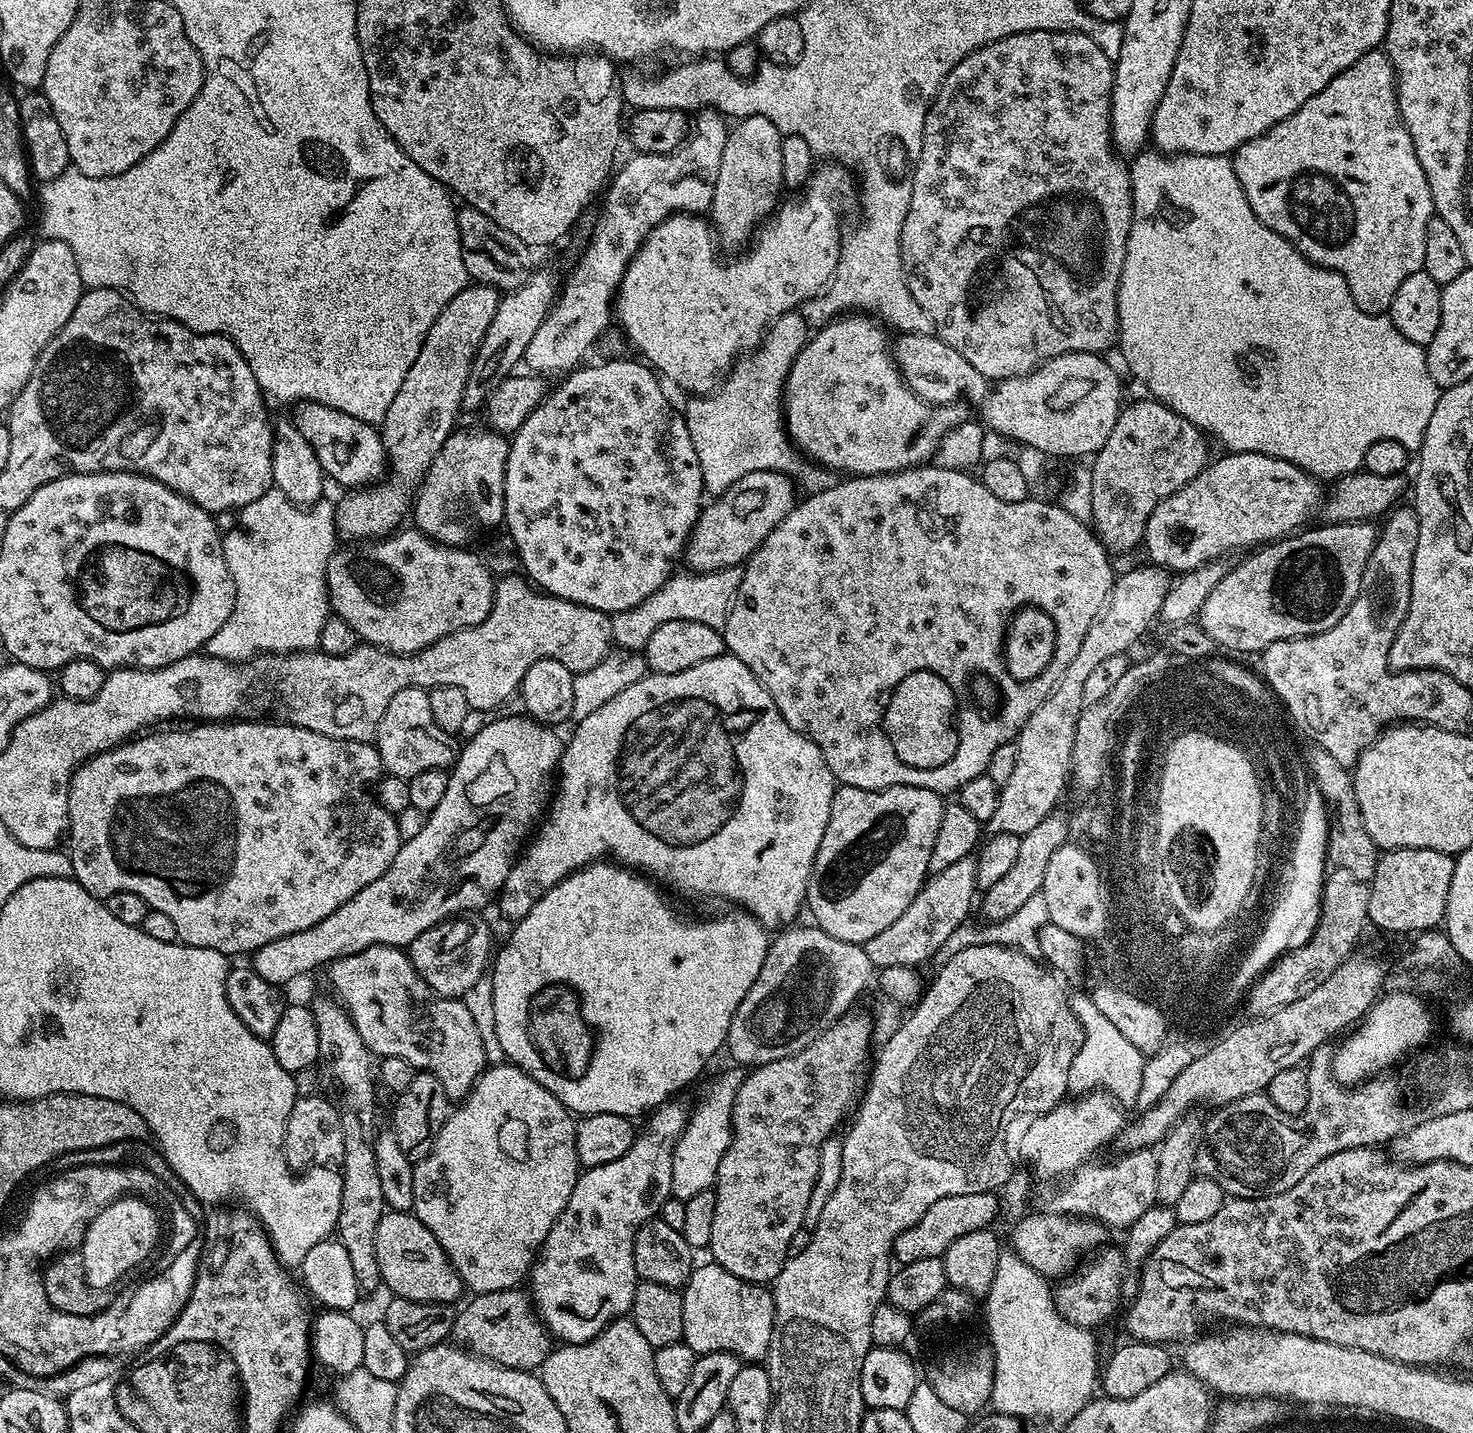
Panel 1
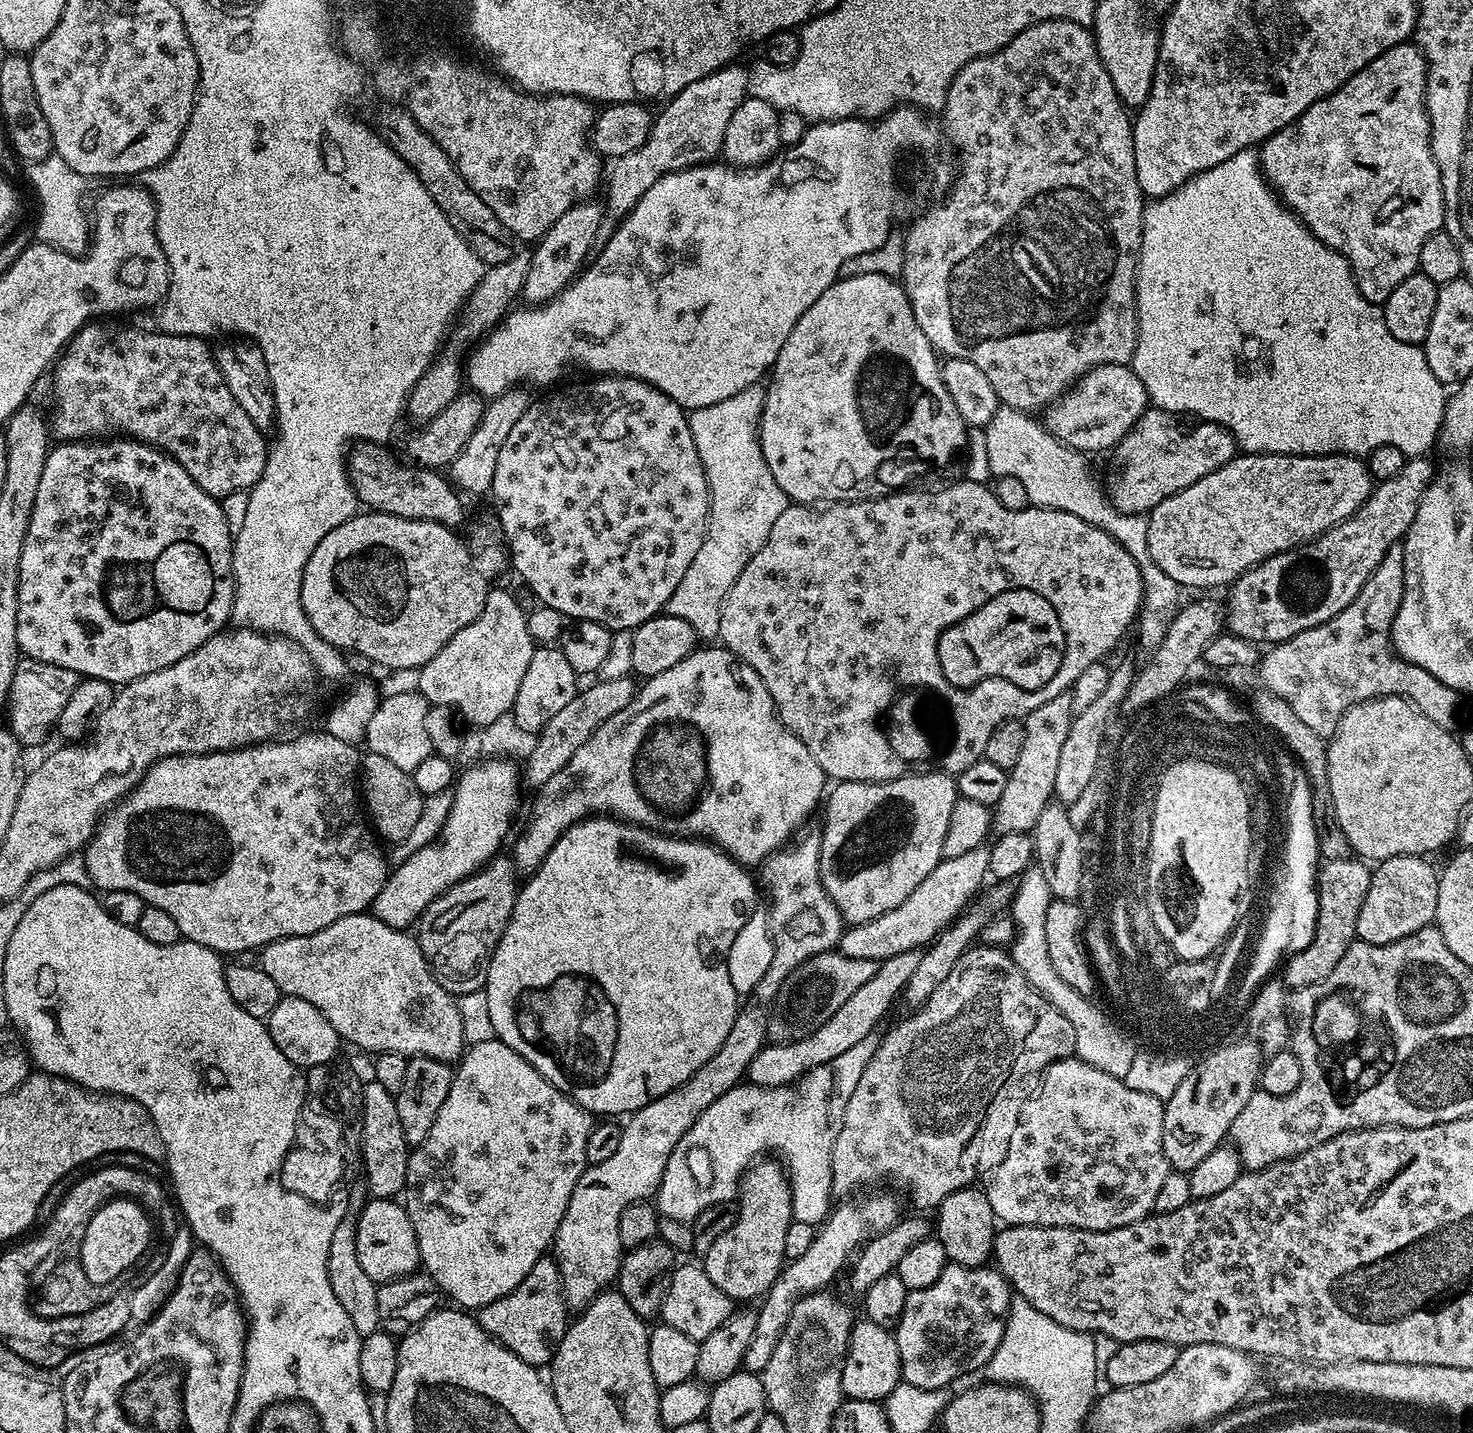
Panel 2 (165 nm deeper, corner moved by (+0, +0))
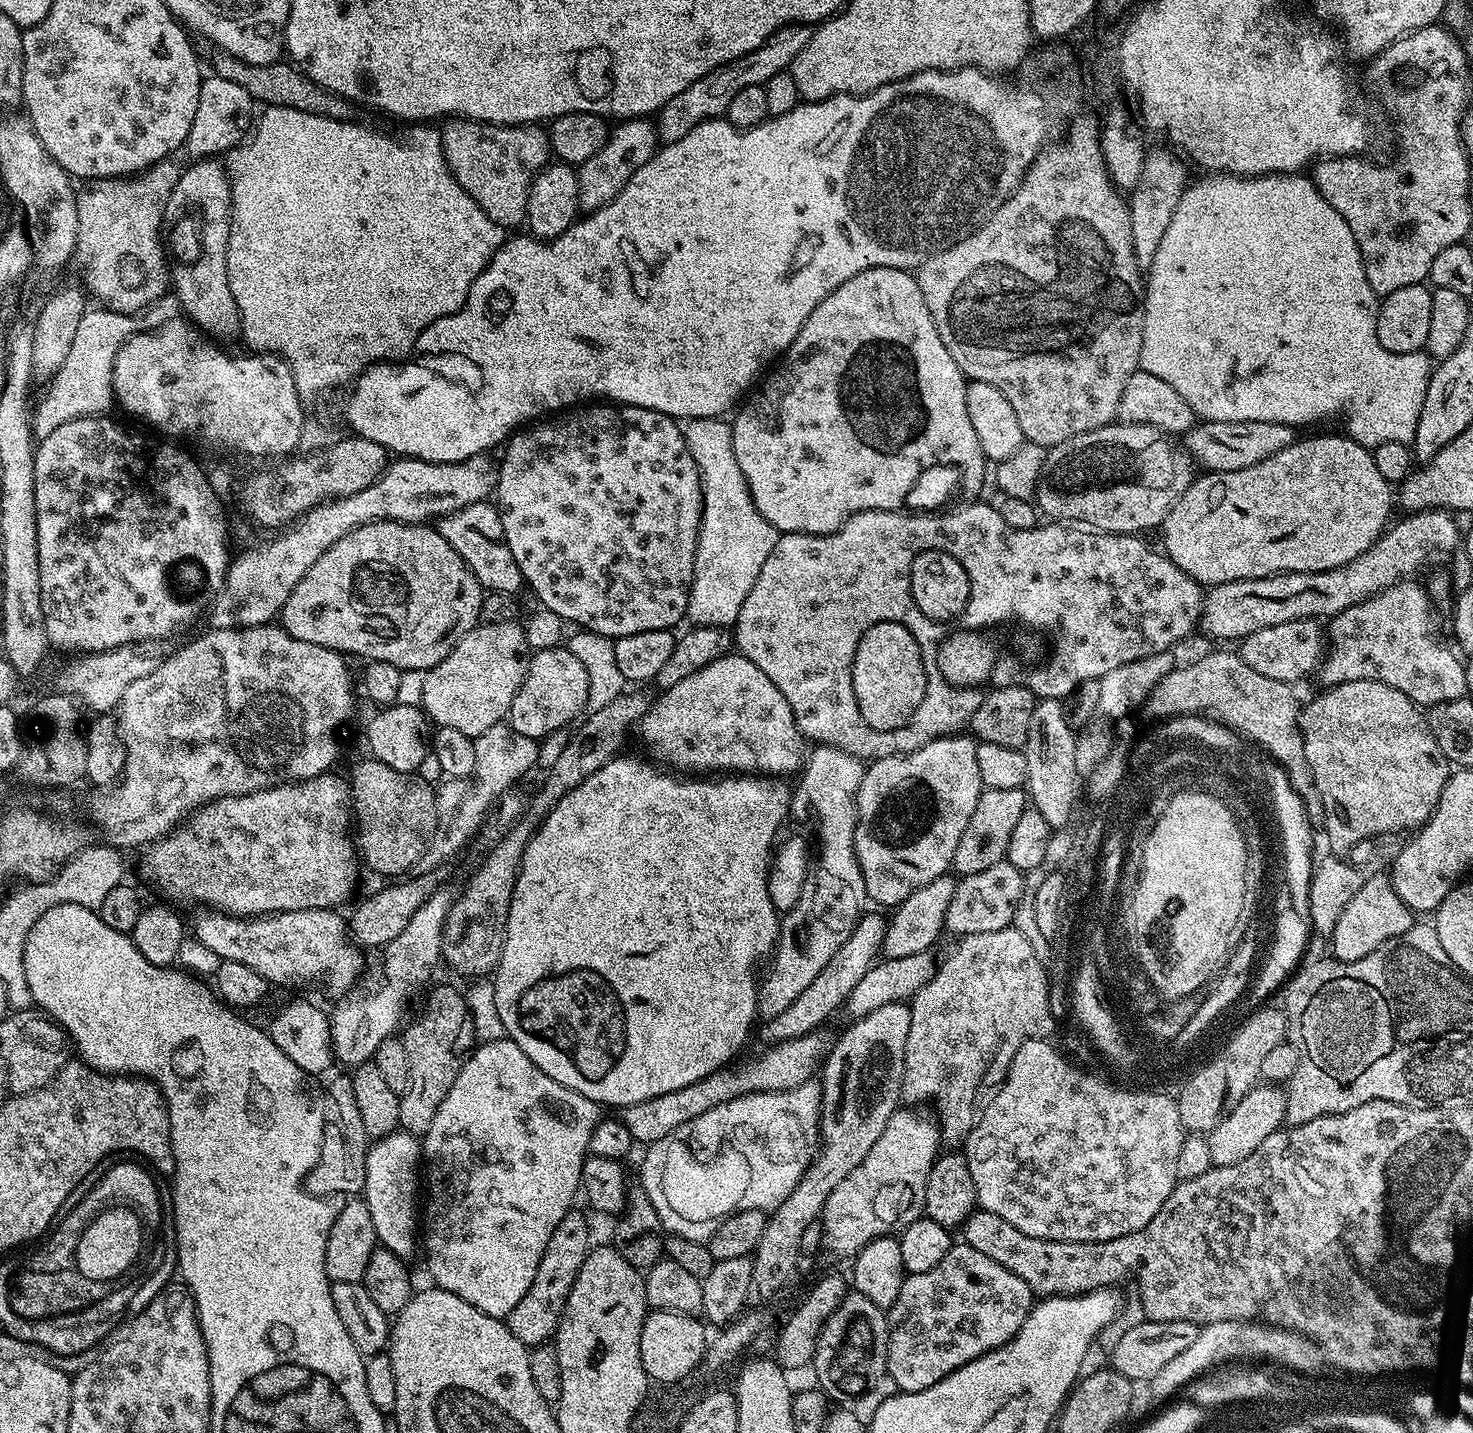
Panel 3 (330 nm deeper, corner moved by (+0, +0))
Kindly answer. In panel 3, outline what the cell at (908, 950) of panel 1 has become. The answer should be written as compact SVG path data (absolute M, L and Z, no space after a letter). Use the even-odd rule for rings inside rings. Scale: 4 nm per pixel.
M865 911L856 921L850 938L846 938L846 942L842 942L842 946L838 946L838 950L832 955L830 962L826 962L826 966L822 966L818 978L814 978L814 982L810 982L810 986L806 986L806 990L802 990L802 994L798 994L798 998L794 998L794 1002L790 1002L790 1006L786 1006L786 1010L782 1010L782 1014L778 1014L763 1025L765 1040L763 1043L771 1046L790 1038L804 1036L807 1032L815 1032L821 1027L819 1024L826 1023L838 1008L843 1009L847 1005L850 990L854 990L854 986L858 986L862 974L866 974L866 970L871 968L877 957L881 955L885 927L885 917L880 917L876 912Z

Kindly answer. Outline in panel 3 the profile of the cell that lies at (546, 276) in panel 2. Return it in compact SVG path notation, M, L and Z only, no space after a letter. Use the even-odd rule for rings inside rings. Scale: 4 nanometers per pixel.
M624 118L619 121L617 128L613 127L608 134L606 141L597 152L590 158L586 158L586 162L579 165L578 168L578 202L581 209L585 213L594 212L597 208L606 206L614 199L620 191L626 186L626 182L634 175L642 166L646 166L646 162L650 162L650 158L658 151L658 137L656 135L656 126L651 119L648 118Z

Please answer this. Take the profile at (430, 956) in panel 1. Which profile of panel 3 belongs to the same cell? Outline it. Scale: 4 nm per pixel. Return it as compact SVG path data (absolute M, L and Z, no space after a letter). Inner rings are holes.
M625 690L607 706L593 707L592 713L591 711L587 713L588 720L581 719L571 729L572 737L565 742L564 749L557 754L556 761L549 766L548 777L545 778L544 785L537 790L532 804L530 800L523 815L493 846L488 857L481 862L480 869L469 878L468 889L461 896L459 893L453 899L452 909L444 920L442 960L445 965L448 963L458 975L484 978L495 973L504 949L504 931L508 925L514 886L530 838L540 829L540 823L544 817L550 814L550 810L554 810L554 806L565 794L577 788L586 778L590 778L590 774L594 774L599 768L621 755L623 748L620 747L623 746L628 731L631 728L633 731L639 725L640 719L648 712L650 696L640 691L644 690Z

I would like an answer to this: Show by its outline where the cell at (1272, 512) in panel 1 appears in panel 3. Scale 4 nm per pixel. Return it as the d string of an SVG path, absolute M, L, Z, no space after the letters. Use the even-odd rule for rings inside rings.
M1341 434L1341 436L1312 436L1309 440L1300 438L1297 439L1296 443L1286 446L1286 450L1278 450L1278 454L1270 454L1270 458L1262 458L1262 462L1254 462L1254 466L1246 466L1246 470L1205 471L1200 475L1197 475L1191 486L1176 499L1170 514L1165 518L1162 525L1162 533L1164 532L1162 548L1168 559L1176 563L1186 574L1190 574L1190 578L1194 578L1201 586L1215 586L1235 580L1253 580L1254 578L1278 576L1281 572L1329 572L1338 566L1354 562L1354 558L1366 554L1366 550L1370 550L1370 546L1374 546L1376 539L1384 535L1393 519L1393 485L1388 484L1386 478L1382 478L1382 473L1378 471L1378 466L1374 466L1371 451L1347 434Z

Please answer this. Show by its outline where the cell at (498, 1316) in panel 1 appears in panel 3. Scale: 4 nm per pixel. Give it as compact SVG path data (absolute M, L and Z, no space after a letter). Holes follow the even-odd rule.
M579 1210L567 1212L558 1222L554 1234L550 1234L550 1242L546 1242L546 1250L542 1254L542 1262L538 1262L538 1270L534 1282L530 1282L530 1290L514 1310L506 1318L508 1328L525 1346L532 1344L544 1344L553 1339L556 1328L560 1325L560 1319L566 1306L566 1298L574 1286L574 1278L578 1278L578 1270L582 1262L586 1262L590 1251L588 1239L592 1232L588 1229L588 1220Z

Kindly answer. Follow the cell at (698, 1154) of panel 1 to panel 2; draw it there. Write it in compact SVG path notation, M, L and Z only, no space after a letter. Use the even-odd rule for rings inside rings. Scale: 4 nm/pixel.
M877 1031L871 1032L862 1038L862 1042L850 1046L850 1050L838 1054L838 1058L822 1062L822 1066L810 1070L791 1086L763 1088L757 1084L741 1082L726 1090L726 1094L722 1094L714 1102L710 1102L710 1106L706 1106L706 1110L702 1110L702 1114L688 1127L678 1146L674 1146L666 1162L666 1170L654 1197L659 1215L689 1222L695 1220L698 1214L702 1214L702 1210L731 1201L737 1195L738 1181L753 1161L765 1154L775 1154L786 1169L788 1183L792 1186L793 1220L810 1222L817 1226L823 1224L834 1204L832 1151L838 1138L838 1130L842 1130L842 1122L846 1118L846 1102L850 1102L850 1094L858 1090L862 1070L866 1070L870 1058L874 1058L881 1039Z

